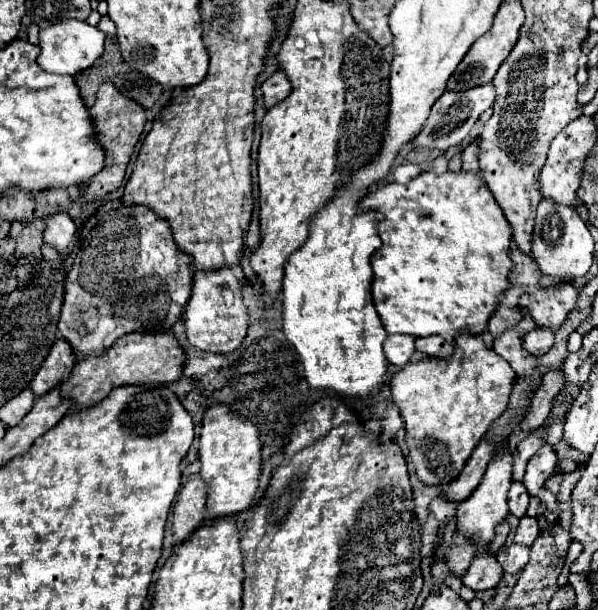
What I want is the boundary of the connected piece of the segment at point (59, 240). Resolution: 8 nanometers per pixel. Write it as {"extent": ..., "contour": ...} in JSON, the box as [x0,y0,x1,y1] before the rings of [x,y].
{"extent":[43,213,77,255],"contour":[[[57,213],[49,221],[45,221],[47,227],[43,231],[43,239],[47,245],[51,245],[59,255],[69,255],[69,249],[73,245],[73,237],[77,231],[77,225],[67,213]]]}

